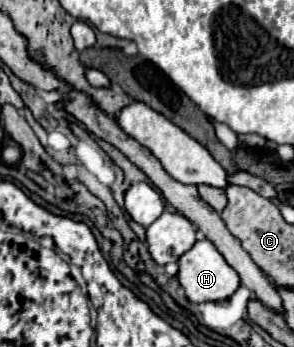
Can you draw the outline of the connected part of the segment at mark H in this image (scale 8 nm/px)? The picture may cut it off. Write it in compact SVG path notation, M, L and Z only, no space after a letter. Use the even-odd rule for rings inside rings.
M198 240L188 252L184 252L178 258L178 282L186 292L186 298L192 304L200 304L200 302L216 302L216 300L226 300L230 298L236 288L240 286L240 278L234 272L234 268L224 260L224 256L216 250L216 246L210 240Z

